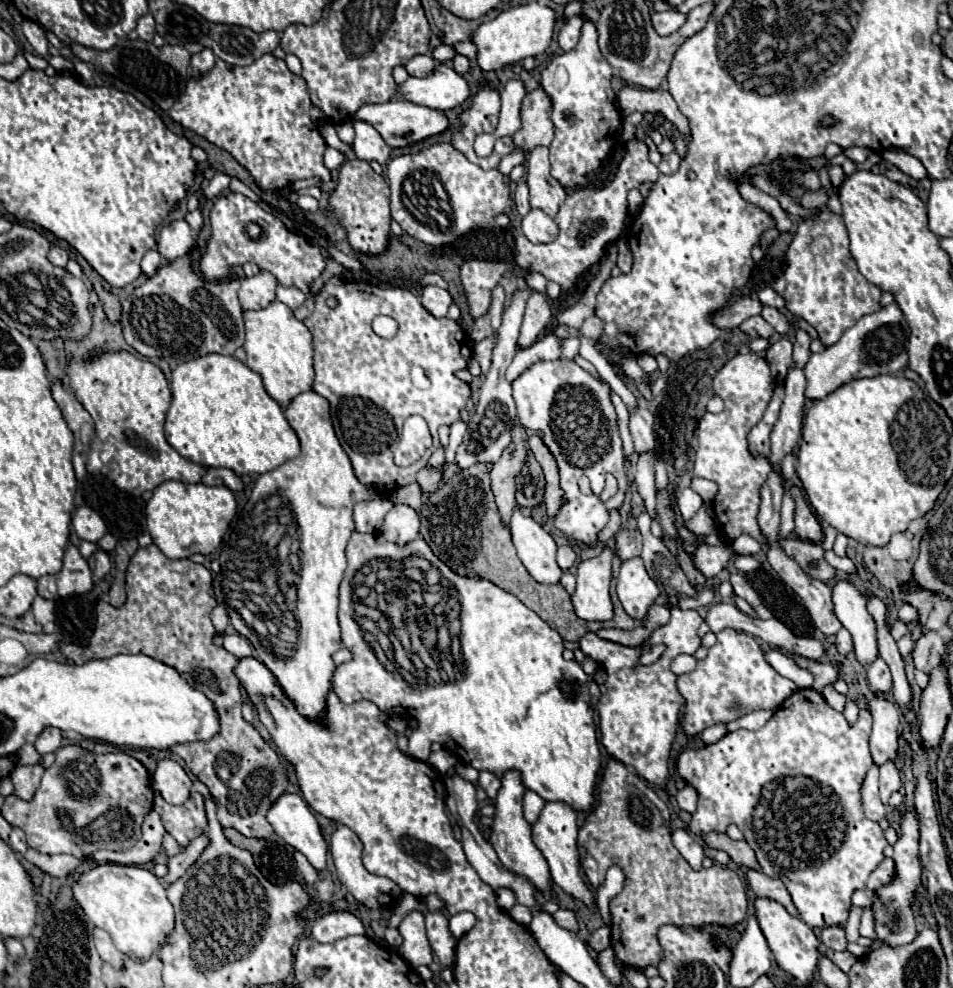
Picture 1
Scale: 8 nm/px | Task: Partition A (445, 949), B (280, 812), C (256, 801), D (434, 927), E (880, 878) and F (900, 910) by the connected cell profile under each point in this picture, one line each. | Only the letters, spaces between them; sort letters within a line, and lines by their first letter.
A D
B
C
E
F

